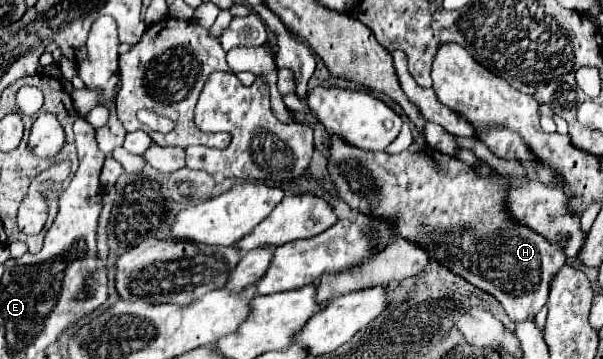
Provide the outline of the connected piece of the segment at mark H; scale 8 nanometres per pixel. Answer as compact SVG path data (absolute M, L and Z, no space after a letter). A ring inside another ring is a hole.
M331 140L329 174L339 196L353 210L385 220L395 236L421 246L431 260L437 260L449 272L495 296L513 322L525 318L525 314L537 314L543 304L547 304L551 282L567 262L565 238L559 244L553 244L515 222L505 208L509 188L503 182L487 182L475 168L445 156L427 144L411 144L401 154L385 154L357 150L355 146L345 146L345 142Z

